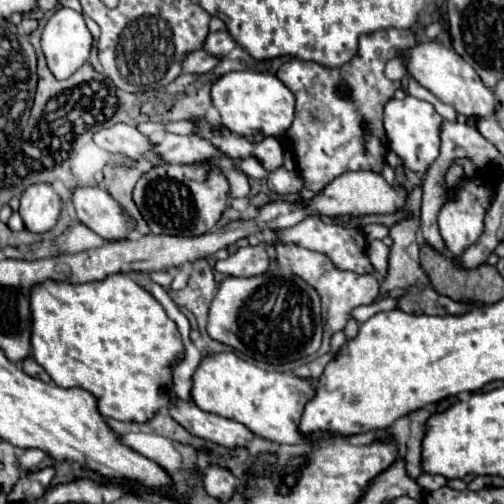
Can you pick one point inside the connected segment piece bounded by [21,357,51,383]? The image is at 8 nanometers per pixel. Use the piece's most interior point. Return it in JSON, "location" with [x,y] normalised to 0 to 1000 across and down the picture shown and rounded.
{"location":[58,724]}

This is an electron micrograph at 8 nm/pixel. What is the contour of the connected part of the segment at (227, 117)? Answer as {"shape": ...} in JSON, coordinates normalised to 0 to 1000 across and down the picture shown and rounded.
{"shape":[[[458,141],[435,153],[419,173],[419,196],[438,224],[442,248],[478,272],[498,272],[510,260],[522,268],[562,268],[585,232],[581,185],[546,153],[510,141]]]}

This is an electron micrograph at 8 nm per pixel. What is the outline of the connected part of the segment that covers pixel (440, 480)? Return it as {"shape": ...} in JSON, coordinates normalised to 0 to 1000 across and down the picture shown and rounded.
{"shape":[[[839,938],[839,942],[831,942],[827,950],[823,950],[843,974],[863,974],[863,970],[875,970],[883,958],[887,958],[887,950],[883,946],[875,946],[875,942],[851,942],[851,938]]]}

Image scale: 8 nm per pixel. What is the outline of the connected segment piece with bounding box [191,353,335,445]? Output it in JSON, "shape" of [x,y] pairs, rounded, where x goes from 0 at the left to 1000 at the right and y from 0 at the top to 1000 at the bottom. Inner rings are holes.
{"shape":[[[419,700],[407,708],[383,744],[379,784],[395,812],[458,835],[474,835],[506,863],[554,883],[625,883],[665,867],[661,855],[625,855],[613,863],[593,855],[601,808],[625,784],[625,752],[597,752],[581,740],[522,736],[470,708],[466,700]]]}

